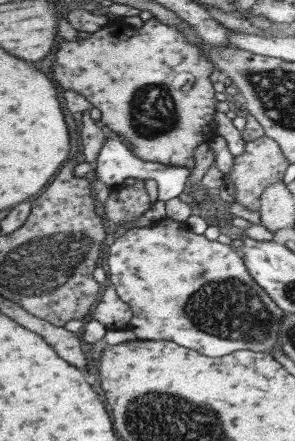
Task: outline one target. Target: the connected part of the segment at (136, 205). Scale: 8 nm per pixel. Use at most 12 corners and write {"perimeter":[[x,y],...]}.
{"perimeter":[[144,181],[112,190],[102,210],[118,226],[151,207]]}

